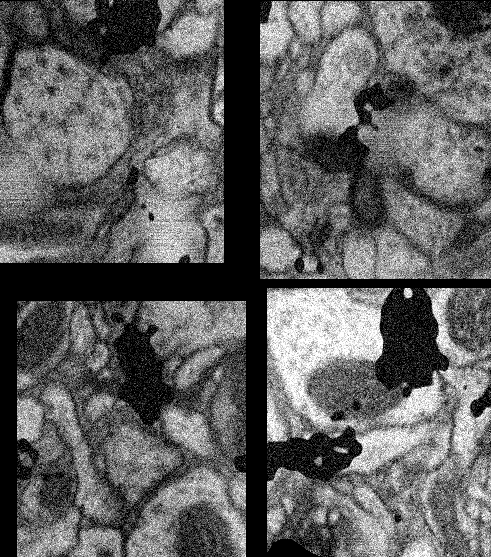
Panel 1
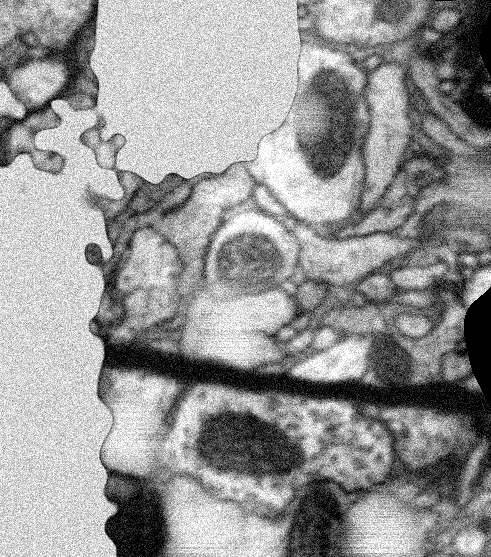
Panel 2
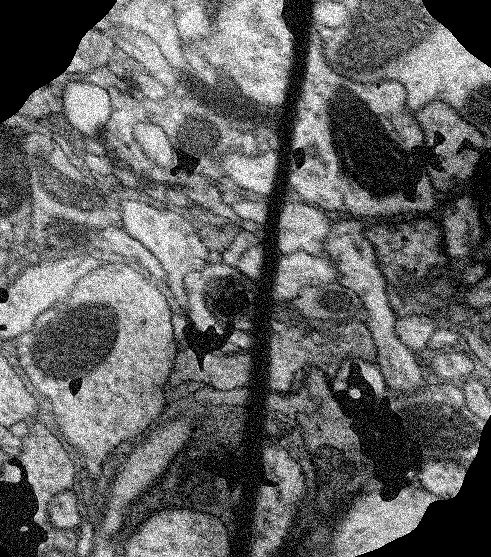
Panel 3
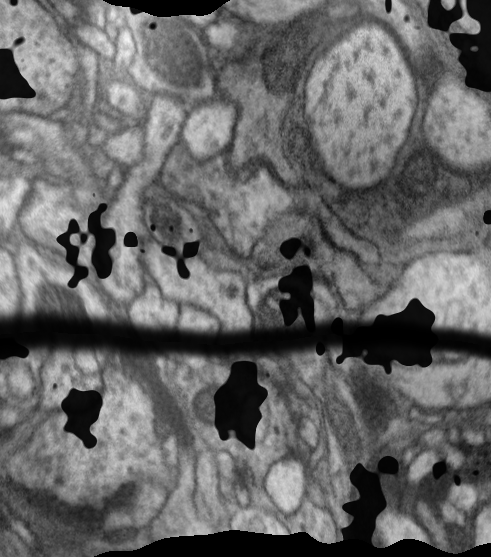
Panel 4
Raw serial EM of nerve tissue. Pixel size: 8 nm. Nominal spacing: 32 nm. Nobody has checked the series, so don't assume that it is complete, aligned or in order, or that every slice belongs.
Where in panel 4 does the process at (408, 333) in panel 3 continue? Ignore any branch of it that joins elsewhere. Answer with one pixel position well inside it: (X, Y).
(126, 150)

